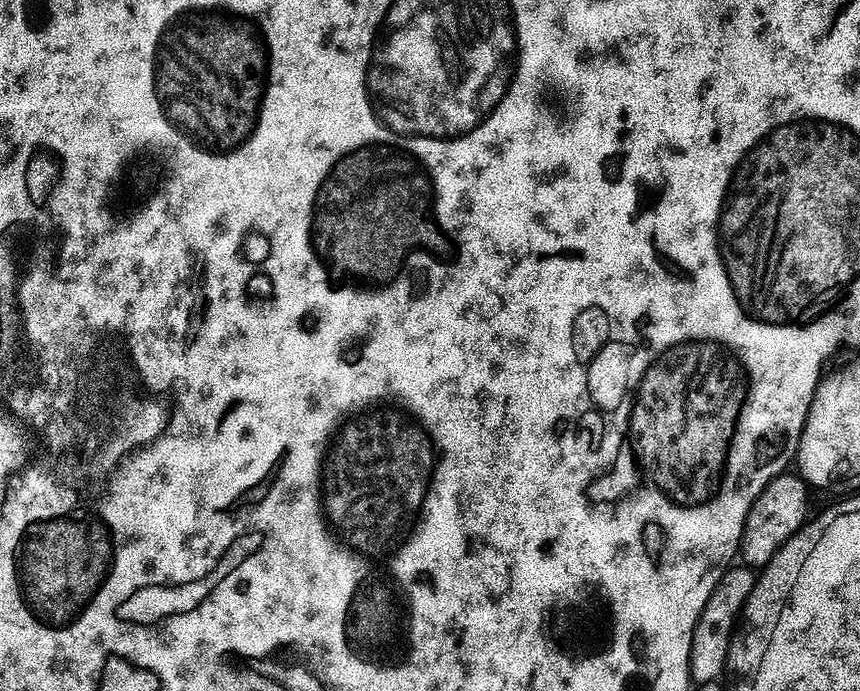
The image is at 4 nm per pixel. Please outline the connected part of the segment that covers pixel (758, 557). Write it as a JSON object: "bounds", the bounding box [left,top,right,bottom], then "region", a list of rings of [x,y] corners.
{"bounds":[742,474,809,570],"region":[[[785,474],[771,480],[763,494],[752,504],[748,521],[744,523],[742,560],[749,569],[763,570],[774,559],[775,554],[796,532],[804,527],[808,515],[809,485],[796,474]]]}

